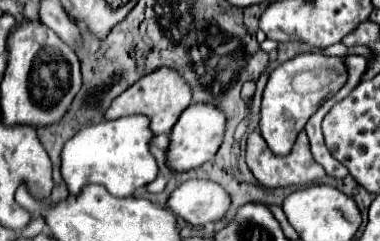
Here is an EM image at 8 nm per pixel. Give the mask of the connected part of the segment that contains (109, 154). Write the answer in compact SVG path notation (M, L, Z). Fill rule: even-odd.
M129 115L113 121L101 121L81 129L73 139L65 143L61 175L71 195L77 195L83 185L103 185L115 197L131 197L139 187L149 185L157 175L159 167L149 151L153 131L149 129L149 117Z

